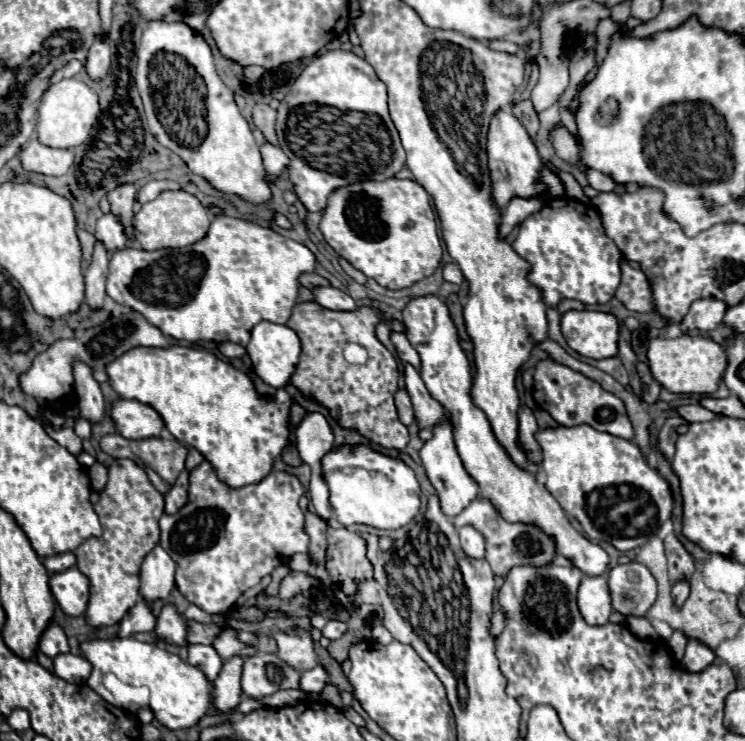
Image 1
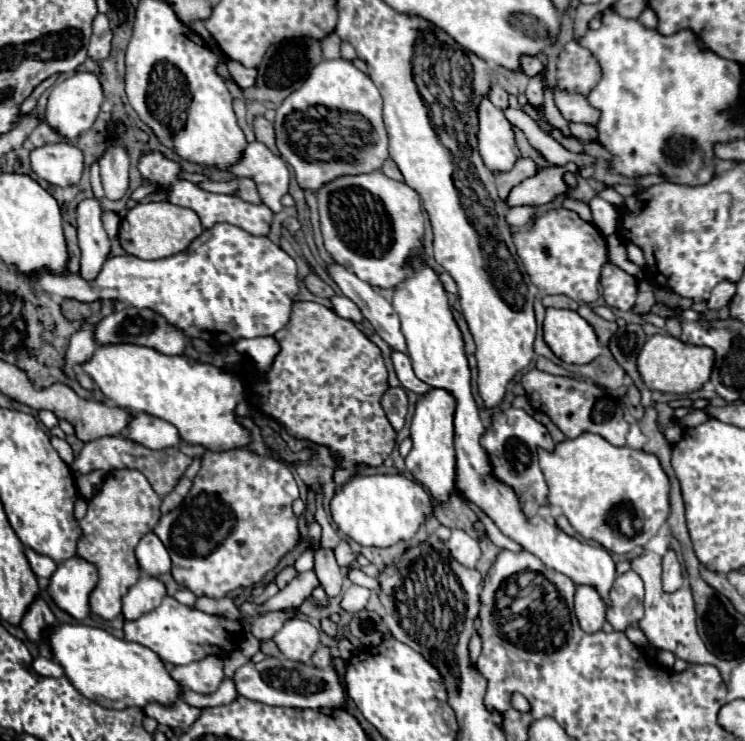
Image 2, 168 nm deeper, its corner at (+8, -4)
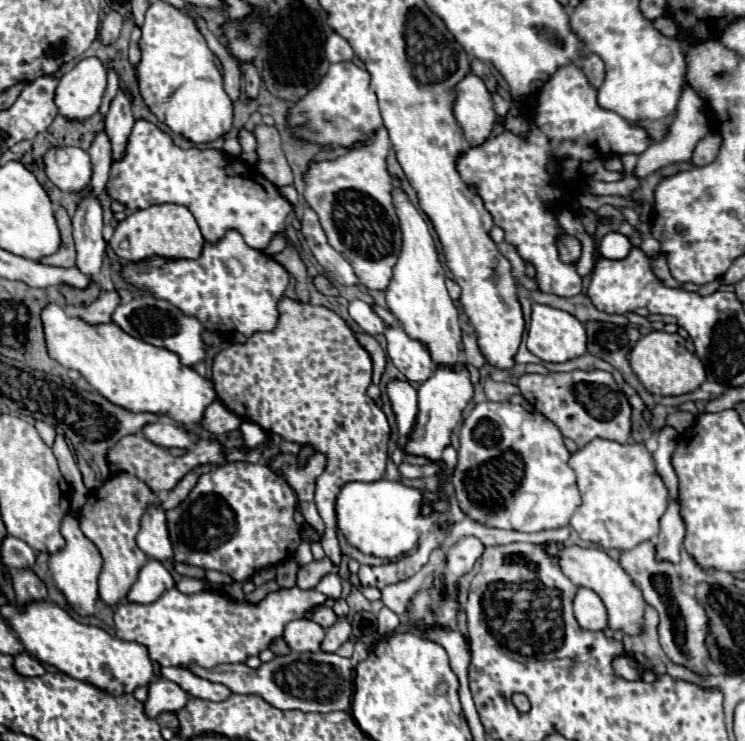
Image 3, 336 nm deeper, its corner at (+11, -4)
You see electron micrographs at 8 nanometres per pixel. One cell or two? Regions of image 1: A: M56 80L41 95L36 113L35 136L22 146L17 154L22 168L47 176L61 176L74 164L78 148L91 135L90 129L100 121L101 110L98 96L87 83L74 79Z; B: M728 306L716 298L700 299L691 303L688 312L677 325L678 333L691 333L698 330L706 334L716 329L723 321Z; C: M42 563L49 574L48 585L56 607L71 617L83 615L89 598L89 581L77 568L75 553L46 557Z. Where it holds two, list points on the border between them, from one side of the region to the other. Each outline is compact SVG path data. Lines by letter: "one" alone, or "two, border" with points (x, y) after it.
A: two, border (34, 137), (48, 146), (73, 150)
B: one
C: two, border (76, 566), (74, 565), (65, 570), (49, 574)

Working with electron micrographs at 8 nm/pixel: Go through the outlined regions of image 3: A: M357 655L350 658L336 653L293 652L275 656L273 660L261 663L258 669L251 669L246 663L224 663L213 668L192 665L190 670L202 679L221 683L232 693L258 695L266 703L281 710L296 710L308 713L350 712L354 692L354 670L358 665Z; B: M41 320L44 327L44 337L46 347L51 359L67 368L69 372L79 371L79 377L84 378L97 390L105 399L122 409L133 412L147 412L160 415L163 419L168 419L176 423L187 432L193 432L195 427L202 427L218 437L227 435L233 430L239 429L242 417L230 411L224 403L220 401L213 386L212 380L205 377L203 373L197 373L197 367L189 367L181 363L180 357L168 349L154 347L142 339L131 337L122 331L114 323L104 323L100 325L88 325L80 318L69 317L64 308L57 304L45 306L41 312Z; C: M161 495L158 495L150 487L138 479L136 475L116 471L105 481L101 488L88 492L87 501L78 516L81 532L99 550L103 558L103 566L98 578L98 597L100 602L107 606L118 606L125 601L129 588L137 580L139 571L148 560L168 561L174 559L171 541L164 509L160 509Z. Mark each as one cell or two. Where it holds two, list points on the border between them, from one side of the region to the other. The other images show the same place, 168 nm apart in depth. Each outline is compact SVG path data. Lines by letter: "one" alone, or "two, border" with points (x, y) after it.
A: one
B: two, border (217, 397), (204, 410), (200, 425)
C: two, border (158, 507), (148, 507), (144, 511), (134, 539), (136, 546), (148, 559)

